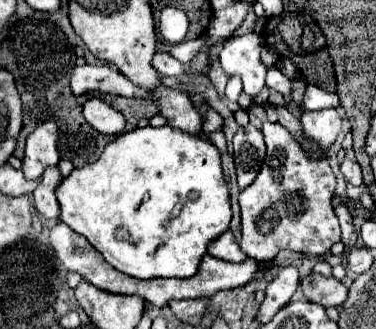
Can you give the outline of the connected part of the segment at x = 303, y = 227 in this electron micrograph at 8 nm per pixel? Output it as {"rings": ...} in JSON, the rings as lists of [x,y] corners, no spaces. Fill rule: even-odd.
{"rings":[[[263,123],[263,137],[267,143],[267,157],[261,165],[255,181],[241,189],[239,205],[241,205],[241,251],[251,259],[273,259],[279,251],[291,249],[305,255],[321,257],[325,255],[333,243],[341,241],[339,221],[333,213],[333,193],[335,193],[335,175],[327,163],[327,159],[307,159],[303,155],[303,147],[291,137],[291,133],[277,123]]]}

